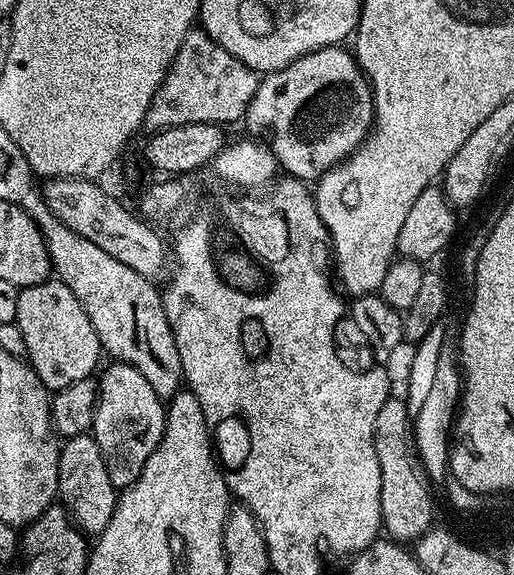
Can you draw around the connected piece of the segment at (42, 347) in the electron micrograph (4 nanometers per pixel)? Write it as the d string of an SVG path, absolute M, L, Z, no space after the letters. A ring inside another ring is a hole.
M45 281L25 287L18 297L18 313L16 325L21 330L25 341L25 356L30 366L38 373L38 377L48 388L49 392L55 393L66 389L66 385L74 385L74 381L93 378L97 370L96 362L102 356L102 348L98 341L98 333L94 333L94 325L90 317L86 317L86 309L78 305L78 297L66 289L66 285L59 281Z

